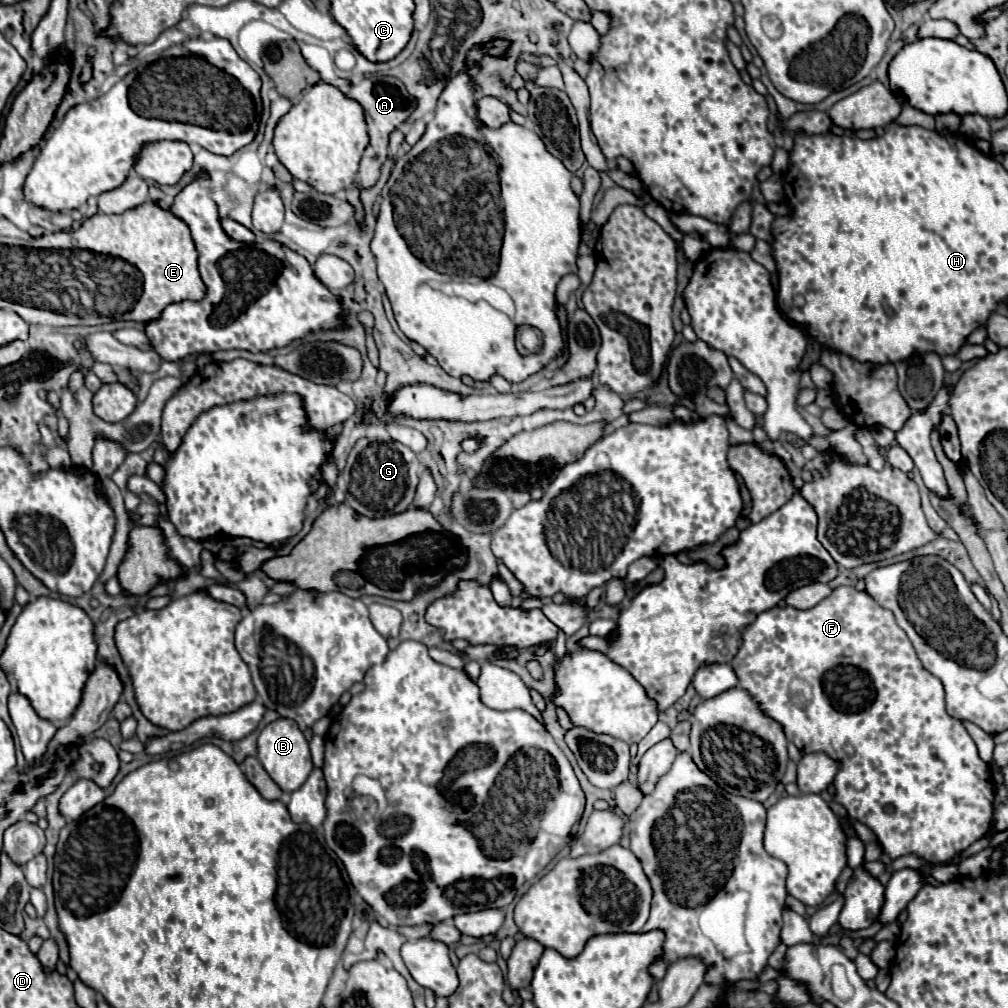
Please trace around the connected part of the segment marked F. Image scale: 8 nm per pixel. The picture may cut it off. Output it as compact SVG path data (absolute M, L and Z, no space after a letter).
M840 586L820 604L816 604L812 610L792 610L790 606L786 608L776 606L772 610L766 610L742 632L742 646L730 664L738 674L738 680L740 680L738 686L752 696L752 700L760 706L760 710L766 716L770 716L782 726L786 738L794 742L794 746L800 752L824 752L832 760L840 762L840 770L834 778L834 788L836 788L834 802L844 806L850 818L868 826L876 834L878 842L882 844L882 850L892 860L904 854L916 854L918 858L932 864L946 862L956 852L966 850L972 842L976 842L986 834L992 818L992 800L994 800L994 782L992 782L990 766L978 756L976 744L972 742L964 724L946 712L942 682L936 676L932 676L916 658L916 652L912 650L912 644L908 642L908 636L904 634L904 630L896 624L894 614L882 608L868 592L858 592L854 586Z

